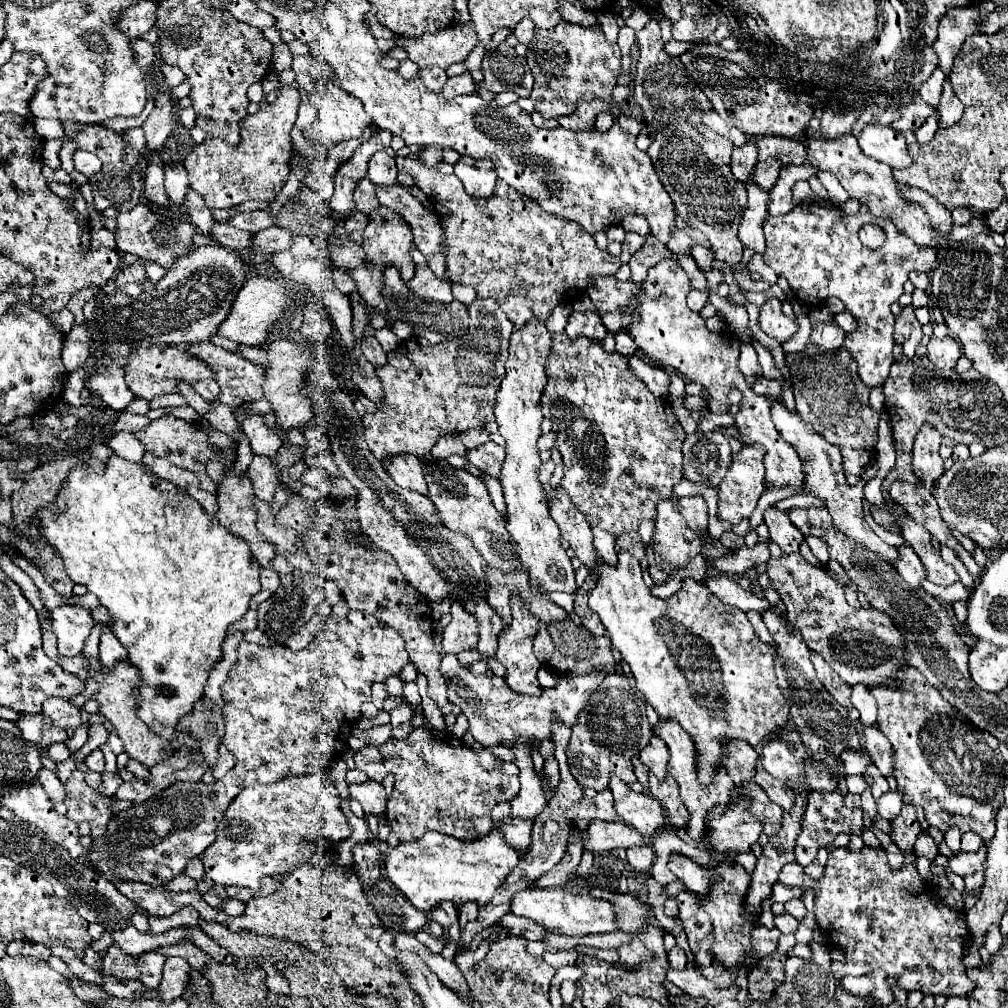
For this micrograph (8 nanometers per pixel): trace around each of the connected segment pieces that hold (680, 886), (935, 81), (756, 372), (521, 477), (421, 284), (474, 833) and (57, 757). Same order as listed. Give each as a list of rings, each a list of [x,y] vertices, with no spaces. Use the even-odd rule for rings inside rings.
[[[676,879],[674,883],[664,885],[664,897],[666,897],[666,899],[676,899],[680,891],[688,891],[688,889],[686,889],[686,885],[684,885],[680,879]]]
[[[936,67],[936,71],[928,77],[928,81],[922,83],[920,87],[920,95],[926,103],[930,103],[932,107],[936,107],[940,103],[940,97],[942,97],[942,83],[944,83],[946,75],[940,67]]]
[[[742,343],[738,365],[740,365],[738,367],[740,371],[746,375],[746,381],[750,383],[750,386],[763,375],[762,369],[758,365],[758,355],[750,343]]]
[[[530,319],[522,329],[514,329],[510,335],[506,377],[500,383],[498,403],[496,403],[496,423],[498,433],[506,439],[506,459],[502,463],[500,483],[504,489],[506,509],[508,509],[508,531],[520,545],[522,567],[530,575],[530,585],[534,593],[546,595],[550,591],[576,591],[574,569],[570,557],[560,547],[560,529],[550,517],[544,487],[540,485],[536,471],[540,467],[540,453],[536,441],[540,437],[540,395],[546,385],[546,365],[552,349],[552,333],[540,319]]]
[[[412,247],[410,257],[416,265],[416,275],[408,281],[408,289],[415,295],[418,295],[422,300],[430,303],[447,305],[452,303],[452,291],[450,285],[444,283],[442,279],[434,277],[432,269],[428,267],[428,261],[424,259],[424,255]]]
[[[418,727],[408,735],[408,739],[404,739],[404,743],[392,739],[384,747],[368,745],[354,755],[356,767],[372,781],[380,783],[388,773],[396,773],[394,791],[386,809],[392,833],[406,843],[420,839],[426,831],[442,831],[458,839],[476,839],[486,835],[492,827],[498,827],[506,835],[508,843],[514,843],[514,847],[528,847],[534,823],[532,819],[506,817],[500,823],[490,819],[490,811],[498,801],[510,801],[518,793],[518,777],[510,777],[498,769],[492,773],[484,771],[468,745],[456,737],[448,741],[448,737],[436,733],[440,731],[430,733],[430,729]]]
[[[62,741],[62,743],[52,743],[52,745],[48,747],[48,755],[50,755],[50,759],[56,761],[56,763],[68,759],[72,753],[74,753],[74,751],[70,751],[70,749],[66,747],[66,741]]]

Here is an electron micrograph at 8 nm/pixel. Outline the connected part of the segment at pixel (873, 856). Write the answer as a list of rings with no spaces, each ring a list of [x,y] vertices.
[[[904,805],[900,815],[890,821],[890,839],[898,845],[898,849],[904,855],[904,867],[892,869],[886,859],[886,851],[882,847],[864,847],[862,851],[850,851],[850,849],[828,849],[828,861],[826,871],[822,879],[812,879],[804,873],[802,865],[792,861],[782,867],[778,881],[786,887],[798,887],[804,893],[814,891],[814,917],[816,923],[828,941],[832,941],[834,947],[838,947],[844,955],[844,961],[832,961],[832,973],[834,979],[840,981],[844,975],[866,975],[870,971],[882,969],[886,971],[886,983],[888,985],[900,985],[906,991],[922,991],[924,995],[970,995],[974,991],[974,981],[966,975],[964,965],[964,953],[966,953],[966,941],[970,937],[966,927],[966,911],[958,911],[948,907],[944,901],[940,901],[932,887],[926,885],[926,881],[920,877],[916,869],[916,853],[914,853],[914,841],[922,833],[922,827],[918,823],[916,811],[912,805]]]

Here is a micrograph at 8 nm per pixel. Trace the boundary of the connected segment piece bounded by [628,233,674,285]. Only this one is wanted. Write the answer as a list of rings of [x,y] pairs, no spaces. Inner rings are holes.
[[[652,233],[646,235],[644,247],[638,249],[628,261],[628,265],[632,269],[632,283],[642,285],[650,267],[664,259],[672,259],[672,257],[674,257],[674,253],[664,243],[660,243]]]

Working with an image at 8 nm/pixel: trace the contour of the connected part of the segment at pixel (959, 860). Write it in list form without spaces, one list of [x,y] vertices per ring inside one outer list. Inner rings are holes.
[[[984,843],[982,849],[978,849],[974,853],[952,855],[948,865],[946,865],[946,871],[952,871],[952,873],[962,875],[962,877],[976,873],[976,871],[984,871],[986,869],[986,855],[988,855],[988,843]]]

